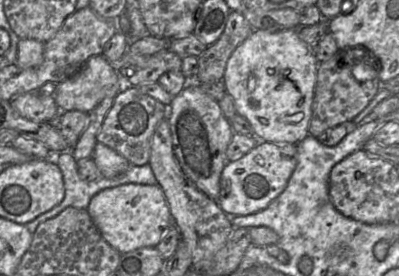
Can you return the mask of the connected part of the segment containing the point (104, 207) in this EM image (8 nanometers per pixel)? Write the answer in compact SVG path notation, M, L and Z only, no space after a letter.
M128 183L104 189L92 197L87 211L102 237L120 254L156 247L174 224L164 191L158 184Z

